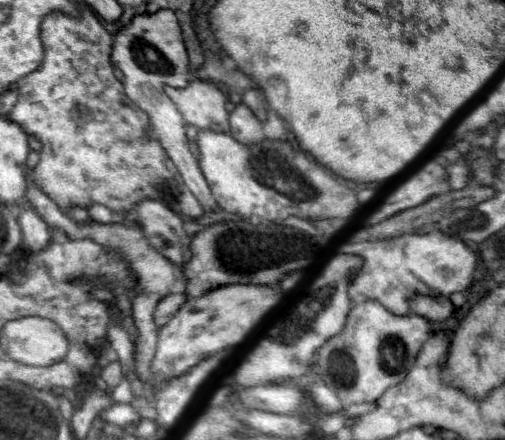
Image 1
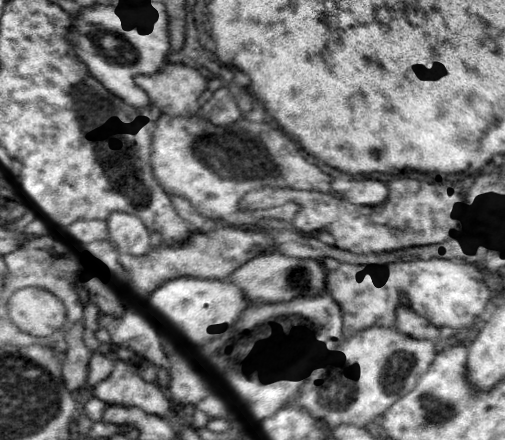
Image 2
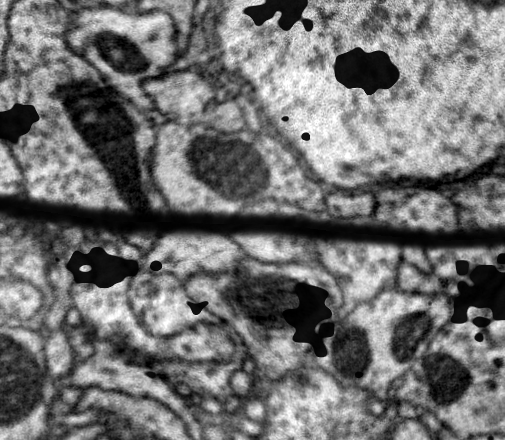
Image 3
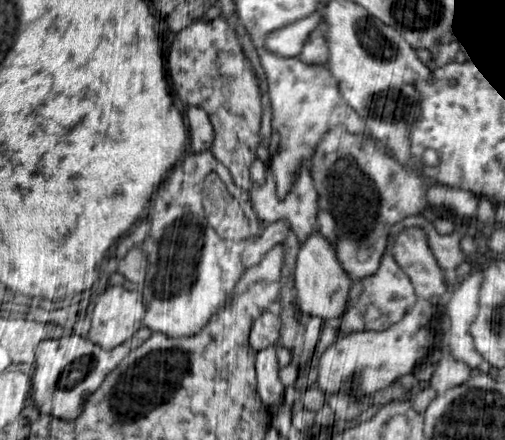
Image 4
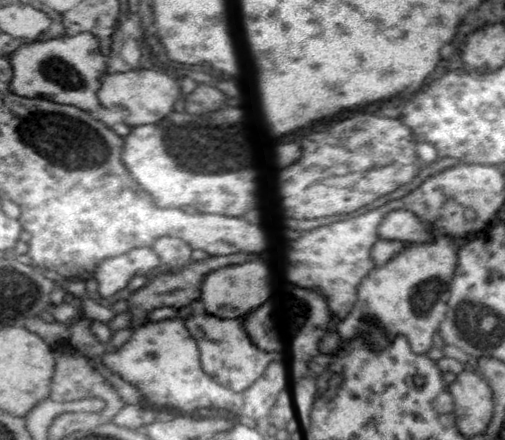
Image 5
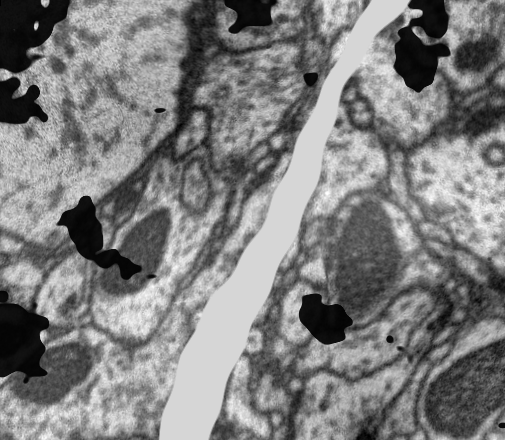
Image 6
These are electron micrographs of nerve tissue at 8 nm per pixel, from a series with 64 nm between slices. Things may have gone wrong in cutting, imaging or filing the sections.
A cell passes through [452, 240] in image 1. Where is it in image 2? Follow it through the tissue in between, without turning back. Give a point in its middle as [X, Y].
[451, 295]

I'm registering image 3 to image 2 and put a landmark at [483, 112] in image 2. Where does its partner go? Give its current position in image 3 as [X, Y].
[472, 125]

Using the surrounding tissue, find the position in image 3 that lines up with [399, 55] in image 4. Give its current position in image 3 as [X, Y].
[401, 356]

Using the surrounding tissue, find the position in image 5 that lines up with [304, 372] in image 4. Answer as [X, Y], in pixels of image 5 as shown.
[146, 303]

